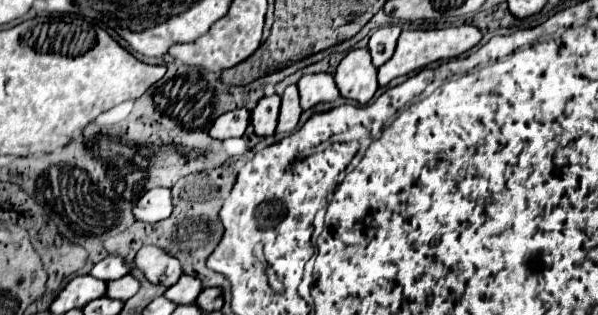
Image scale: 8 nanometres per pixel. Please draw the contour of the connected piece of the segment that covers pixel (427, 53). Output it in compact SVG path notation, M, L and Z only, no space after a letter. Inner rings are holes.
M472 25L448 27L448 29L428 29L428 31L420 31L420 29L418 31L402 31L394 57L390 59L390 63L384 63L378 69L378 83L380 83L380 87L386 87L392 79L408 75L408 73L418 71L418 69L424 69L426 65L430 65L434 61L460 57L462 53L466 53L474 45L478 45L480 39L482 39L482 33Z

